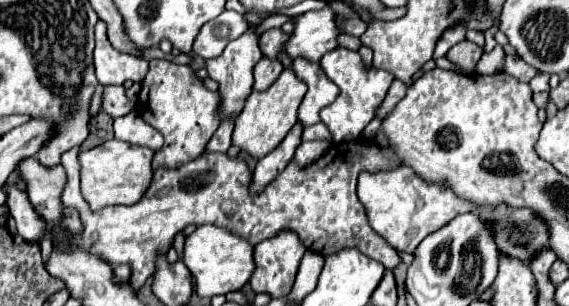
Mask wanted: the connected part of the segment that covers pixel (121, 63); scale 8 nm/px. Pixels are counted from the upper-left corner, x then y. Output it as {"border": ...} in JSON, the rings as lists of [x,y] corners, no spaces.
{"border":[[[97,21],[95,25],[95,73],[101,85],[123,85],[125,81],[141,81],[147,75],[147,67],[149,67],[147,61],[113,49],[105,33],[105,23]]]}

